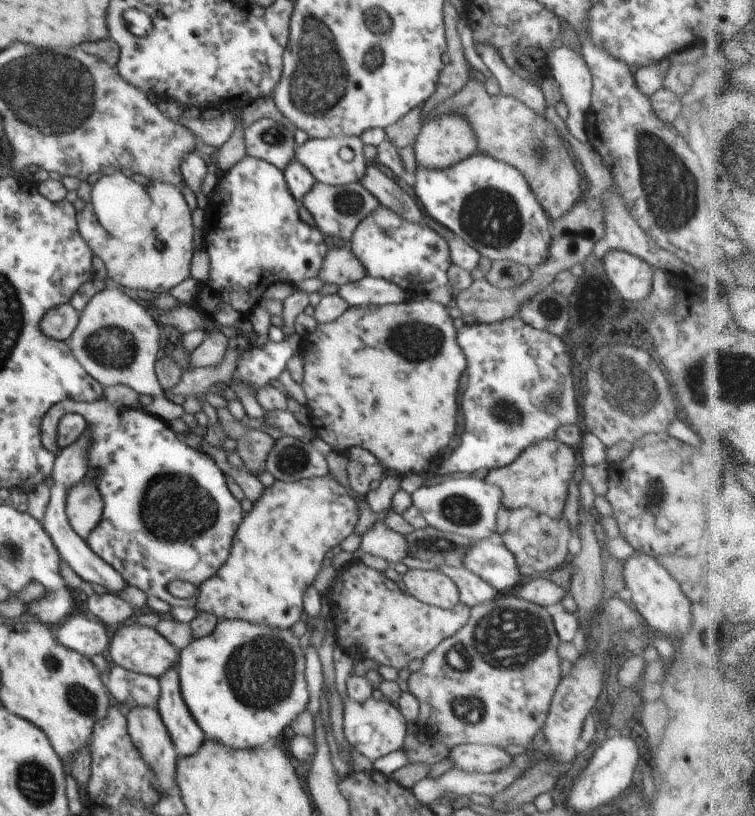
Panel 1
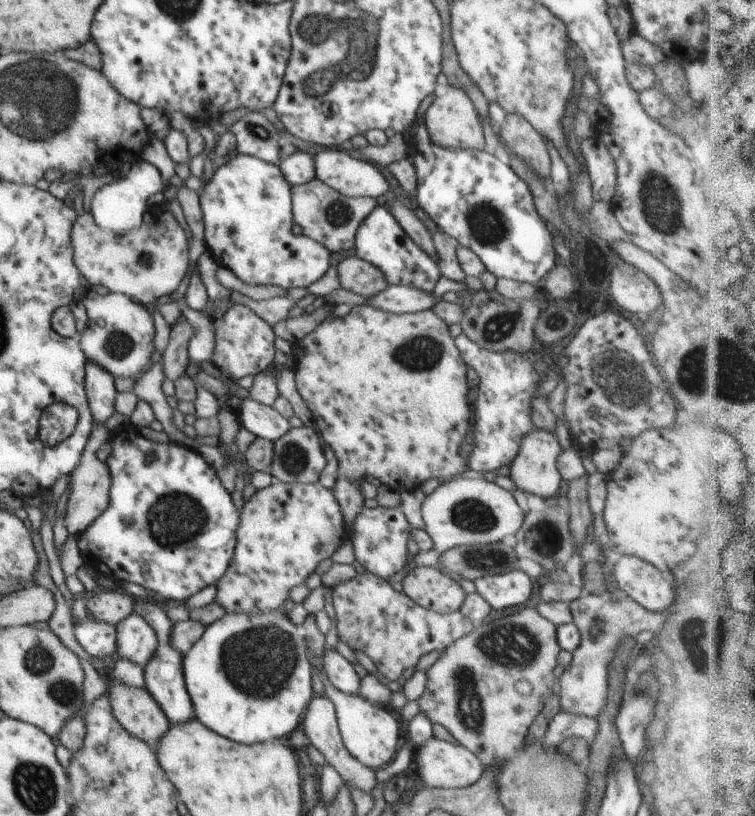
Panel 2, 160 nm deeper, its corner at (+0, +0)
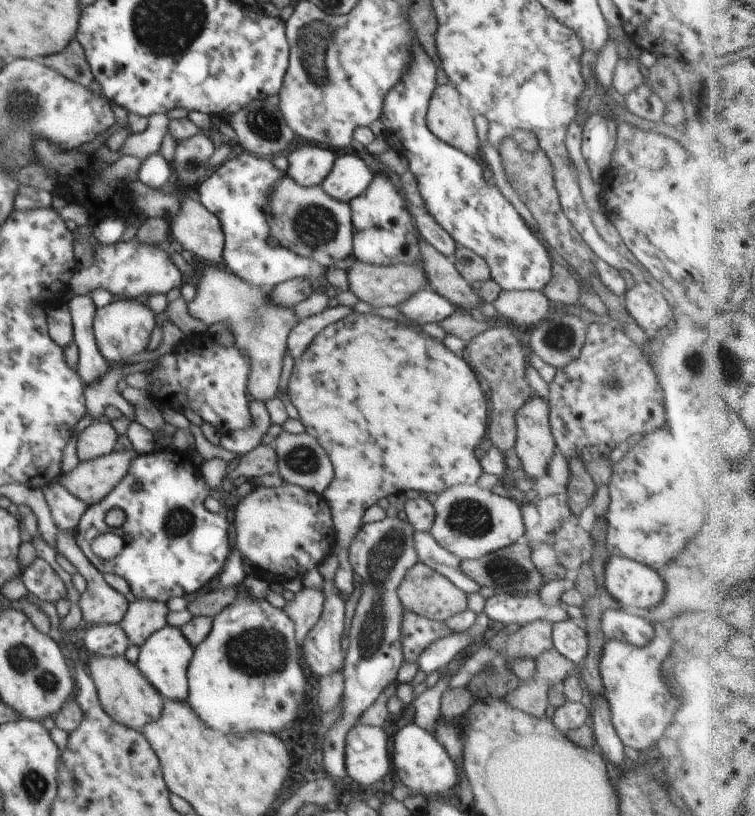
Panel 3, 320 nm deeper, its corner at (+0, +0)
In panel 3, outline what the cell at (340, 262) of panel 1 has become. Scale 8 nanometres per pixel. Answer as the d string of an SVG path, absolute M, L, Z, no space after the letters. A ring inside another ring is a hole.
M422 256L413 264L399 265L371 265L362 261L356 261L347 272L349 290L352 291L359 300L363 300L372 306L396 306L407 301L408 297L414 296L425 286L429 286L427 274L423 269Z

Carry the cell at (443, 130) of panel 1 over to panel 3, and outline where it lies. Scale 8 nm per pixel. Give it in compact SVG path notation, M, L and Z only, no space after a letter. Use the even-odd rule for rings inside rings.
M452 83L437 85L427 108L427 127L440 140L468 156L477 157L474 114Z

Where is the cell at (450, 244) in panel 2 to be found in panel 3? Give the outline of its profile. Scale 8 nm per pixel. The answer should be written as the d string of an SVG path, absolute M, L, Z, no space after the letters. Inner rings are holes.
M411 208L411 214L422 240L430 243L445 257L452 257L455 254L458 244L426 208Z

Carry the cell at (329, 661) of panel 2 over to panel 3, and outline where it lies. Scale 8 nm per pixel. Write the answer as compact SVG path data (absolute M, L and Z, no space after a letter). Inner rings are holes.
M324 579L322 584L323 592L323 613L314 628L308 632L300 645L302 656L310 670L316 674L317 678L338 672L344 666L345 657L342 655L340 638L344 628L344 605L345 600L337 595L335 583L332 579Z

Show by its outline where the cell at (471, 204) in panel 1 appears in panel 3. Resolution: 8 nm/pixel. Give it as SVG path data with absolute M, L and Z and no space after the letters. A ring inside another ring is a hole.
M414 43L411 48L413 67L387 92L378 120L384 124L390 148L408 159L426 210L458 245L469 248L486 261L491 279L502 291L542 292L550 282L553 263L547 246L500 194L492 178L484 182L486 165L482 160L463 154L430 132L427 108L437 87L438 67L420 43Z

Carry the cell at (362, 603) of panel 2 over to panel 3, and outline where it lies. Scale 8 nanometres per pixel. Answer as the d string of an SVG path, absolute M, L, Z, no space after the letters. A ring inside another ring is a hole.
M405 610L401 625L401 645L404 661L417 662L420 653L436 639L452 633L445 622L424 618Z

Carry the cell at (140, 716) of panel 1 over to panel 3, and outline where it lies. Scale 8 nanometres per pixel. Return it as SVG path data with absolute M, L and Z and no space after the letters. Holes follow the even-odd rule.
M88 655L85 667L95 684L102 708L112 720L140 732L146 723L160 718L166 699L152 686L142 671L124 655L115 657Z

